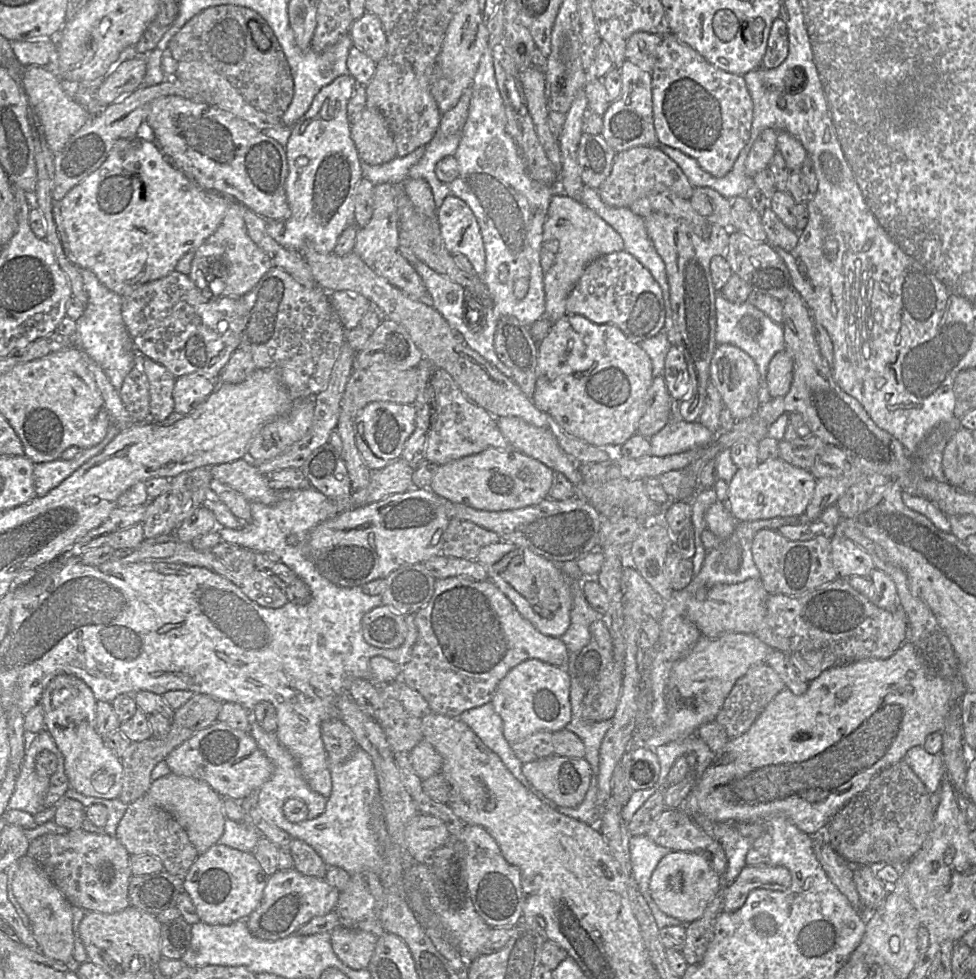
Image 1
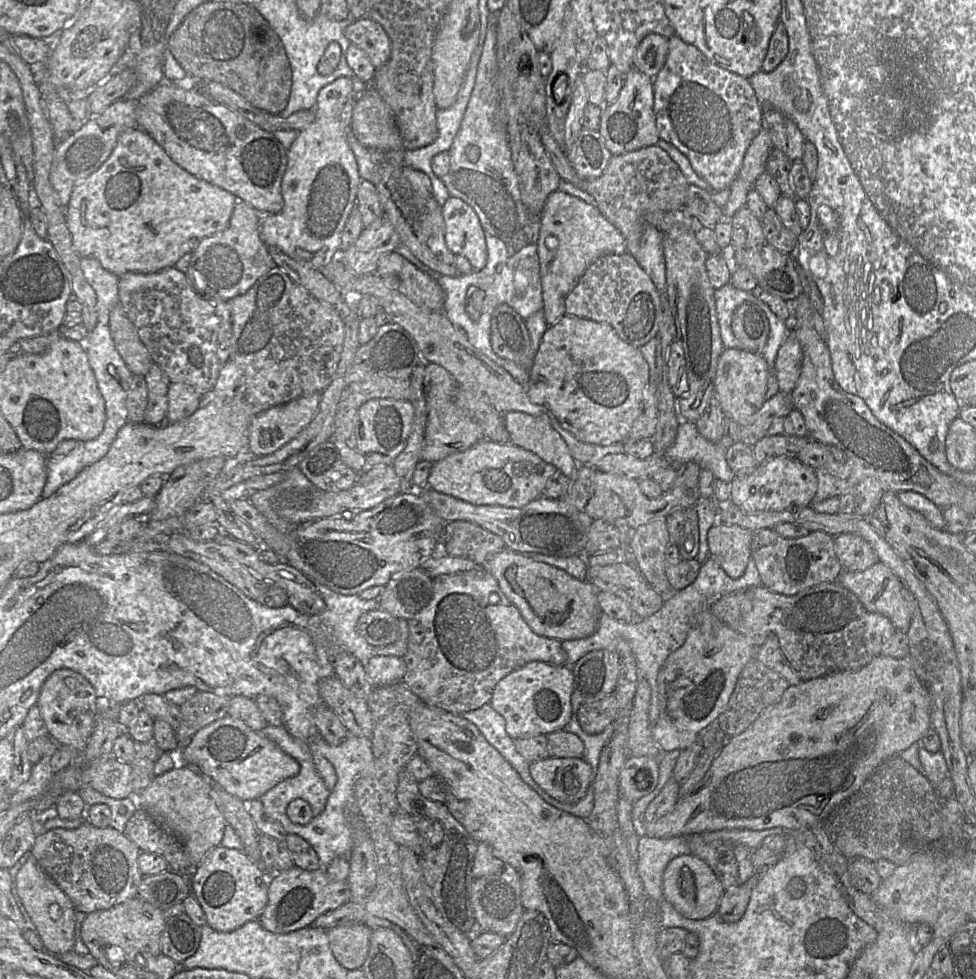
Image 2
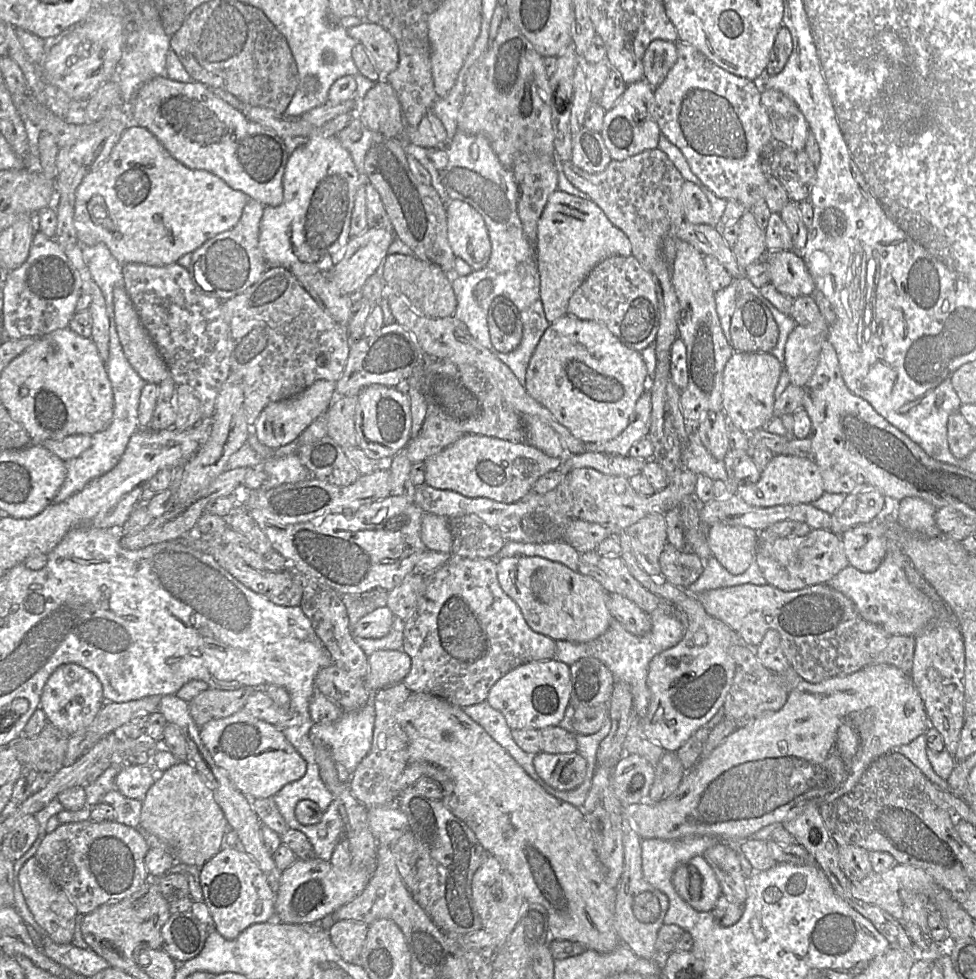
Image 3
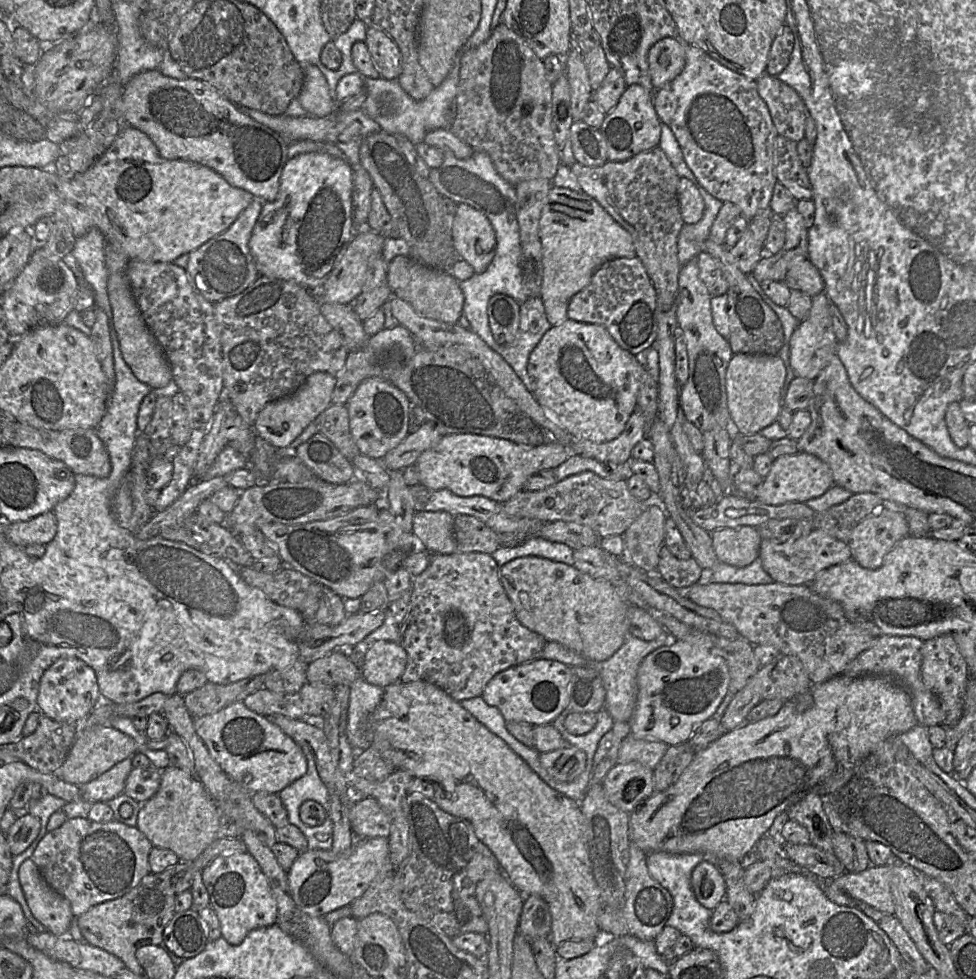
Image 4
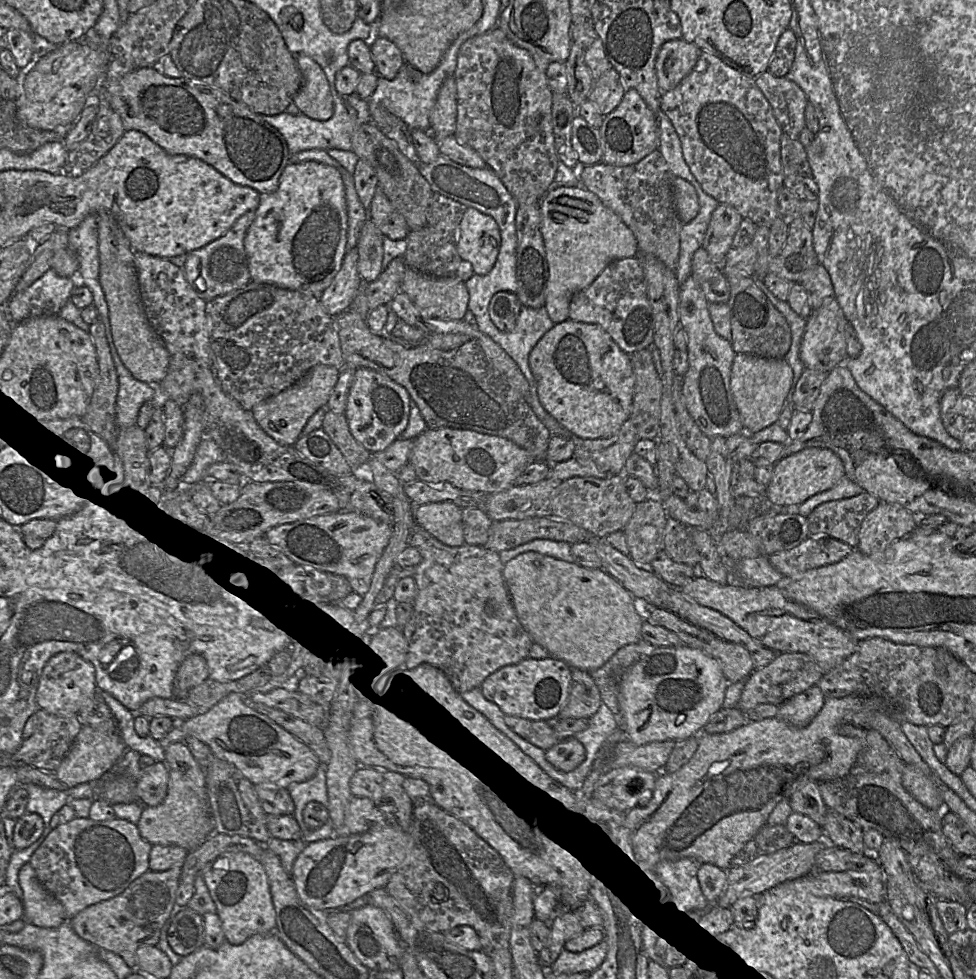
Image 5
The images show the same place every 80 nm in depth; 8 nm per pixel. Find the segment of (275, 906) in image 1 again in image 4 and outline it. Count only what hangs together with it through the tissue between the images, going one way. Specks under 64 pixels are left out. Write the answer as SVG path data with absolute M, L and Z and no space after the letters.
M355 836L355 842L350 852L342 855L336 855L332 850L321 849L307 849L300 852L287 872L288 886L293 900L300 910L310 916L323 917L333 910L351 905L353 901L362 896L388 862L390 862L390 852L387 837L358 838Z

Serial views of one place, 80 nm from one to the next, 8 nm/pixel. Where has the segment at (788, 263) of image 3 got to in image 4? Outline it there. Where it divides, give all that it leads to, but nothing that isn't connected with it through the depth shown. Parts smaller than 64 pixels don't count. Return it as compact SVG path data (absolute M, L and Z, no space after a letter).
M808 260L793 261L784 284L791 290L799 290L810 297L823 293L825 284L817 268Z

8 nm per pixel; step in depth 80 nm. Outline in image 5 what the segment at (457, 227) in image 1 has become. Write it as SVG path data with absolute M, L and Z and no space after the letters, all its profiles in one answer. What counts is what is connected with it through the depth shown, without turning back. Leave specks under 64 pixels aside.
M467 207L461 219L457 235L457 251L462 260L469 262L475 274L486 275L493 268L501 245L497 222L476 208Z

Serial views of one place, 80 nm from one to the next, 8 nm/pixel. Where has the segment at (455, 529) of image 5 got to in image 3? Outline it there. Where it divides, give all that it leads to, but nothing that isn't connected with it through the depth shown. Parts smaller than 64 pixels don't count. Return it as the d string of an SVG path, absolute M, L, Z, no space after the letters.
M424 513L420 536L428 551L451 553L452 536L449 529L449 518Z

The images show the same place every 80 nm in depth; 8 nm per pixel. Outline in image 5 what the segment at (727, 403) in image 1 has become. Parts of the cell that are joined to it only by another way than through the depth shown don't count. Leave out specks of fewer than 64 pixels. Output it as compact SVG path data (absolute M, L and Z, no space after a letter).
M744 353L735 355L730 374L730 388L744 433L756 433L777 422L786 404L792 379L793 370L784 358L767 359Z

